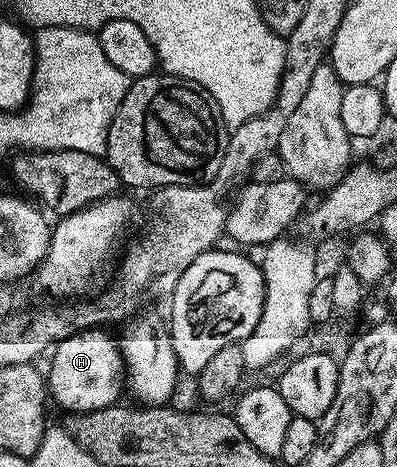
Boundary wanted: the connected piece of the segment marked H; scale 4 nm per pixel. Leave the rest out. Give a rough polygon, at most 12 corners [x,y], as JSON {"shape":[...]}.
{"shape":[[102,327],[57,342],[44,380],[67,414],[119,404],[126,366]]}

